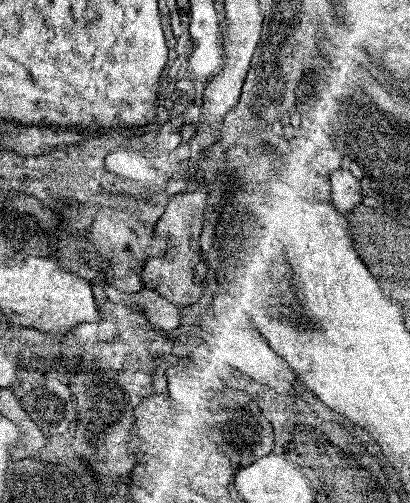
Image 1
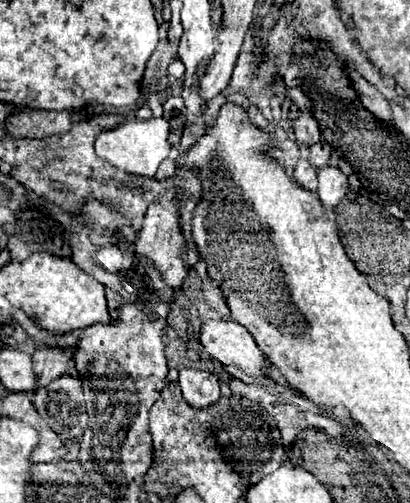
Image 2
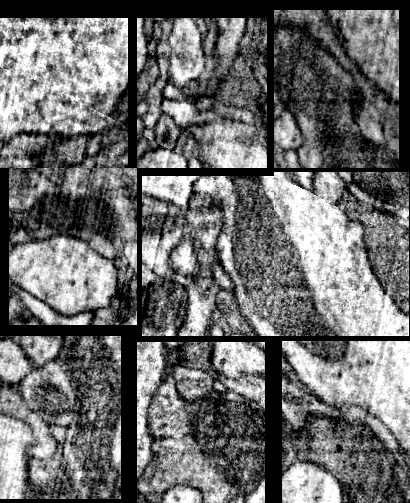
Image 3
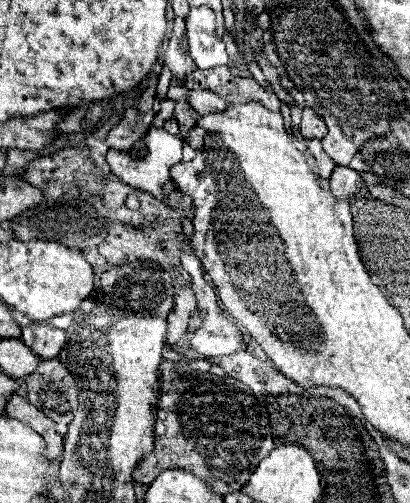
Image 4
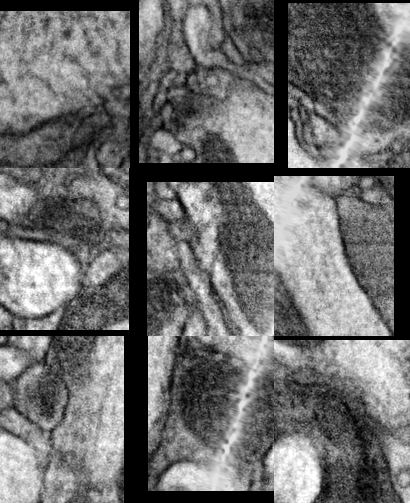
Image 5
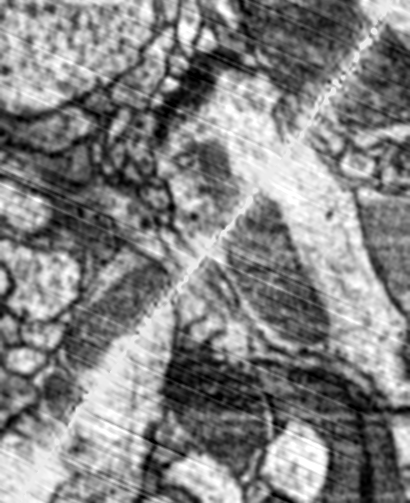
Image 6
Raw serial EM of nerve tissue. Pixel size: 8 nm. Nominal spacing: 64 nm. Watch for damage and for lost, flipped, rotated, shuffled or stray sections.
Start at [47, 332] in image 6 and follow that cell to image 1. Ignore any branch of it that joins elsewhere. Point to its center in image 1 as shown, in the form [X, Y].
[26, 379]

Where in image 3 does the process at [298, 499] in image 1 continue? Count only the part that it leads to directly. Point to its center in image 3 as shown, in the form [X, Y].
[306, 496]

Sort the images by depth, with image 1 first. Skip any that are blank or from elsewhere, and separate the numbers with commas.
1, 2, 3, 4, 5, 6

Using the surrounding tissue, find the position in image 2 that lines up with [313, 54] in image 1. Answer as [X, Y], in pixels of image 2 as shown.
[302, 38]

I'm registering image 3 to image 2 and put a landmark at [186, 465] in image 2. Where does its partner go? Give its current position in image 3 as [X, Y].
[180, 468]

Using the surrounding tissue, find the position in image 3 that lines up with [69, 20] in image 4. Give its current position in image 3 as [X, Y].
[45, 32]

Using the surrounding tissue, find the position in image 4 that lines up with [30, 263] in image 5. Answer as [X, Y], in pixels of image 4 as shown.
[40, 263]

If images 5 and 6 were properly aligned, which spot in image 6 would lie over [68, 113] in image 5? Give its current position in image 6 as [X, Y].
[73, 103]

